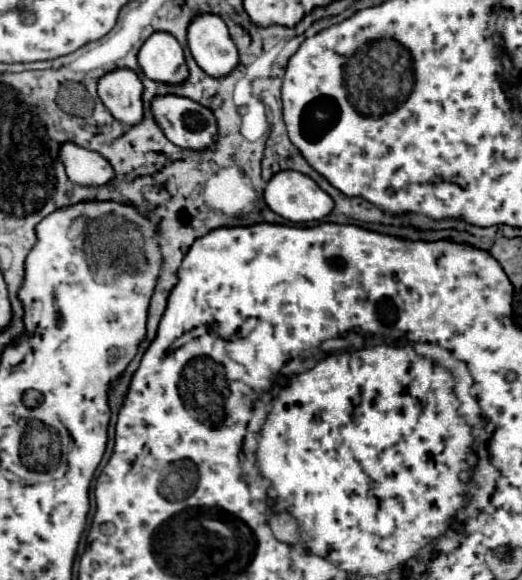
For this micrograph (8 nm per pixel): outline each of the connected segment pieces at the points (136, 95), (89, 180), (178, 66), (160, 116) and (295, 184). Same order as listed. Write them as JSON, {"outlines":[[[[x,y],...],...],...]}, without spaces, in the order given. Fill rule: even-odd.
{"outlines":[[[[115,68],[103,74],[97,82],[97,94],[107,110],[125,124],[135,124],[143,118],[141,102],[143,84],[139,76],[129,68]]],[[[63,142],[59,146],[59,162],[65,166],[69,180],[75,184],[81,184],[81,186],[101,186],[101,184],[107,184],[109,180],[113,180],[113,176],[115,176],[111,164],[101,154],[81,148],[75,142]]],[[[153,32],[137,54],[139,66],[147,78],[167,84],[179,84],[187,78],[183,48],[169,32]]],[[[165,94],[165,96],[155,96],[151,100],[151,114],[157,122],[157,126],[163,130],[163,134],[181,148],[191,148],[191,150],[205,150],[207,146],[213,144],[211,136],[217,132],[217,124],[213,118],[213,112],[199,102],[193,102],[183,96],[175,94]]],[[[281,170],[275,174],[267,186],[265,186],[265,202],[267,206],[291,222],[311,222],[321,220],[333,210],[333,200],[329,194],[325,194],[319,186],[315,186],[315,180],[307,178],[305,174],[299,174],[295,170]]]]}

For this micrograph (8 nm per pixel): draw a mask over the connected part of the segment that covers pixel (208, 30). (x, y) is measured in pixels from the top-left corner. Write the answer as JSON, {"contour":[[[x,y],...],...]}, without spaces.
{"contour":[[[197,14],[187,28],[187,40],[195,62],[213,78],[227,76],[239,62],[227,24],[217,14]]]}

